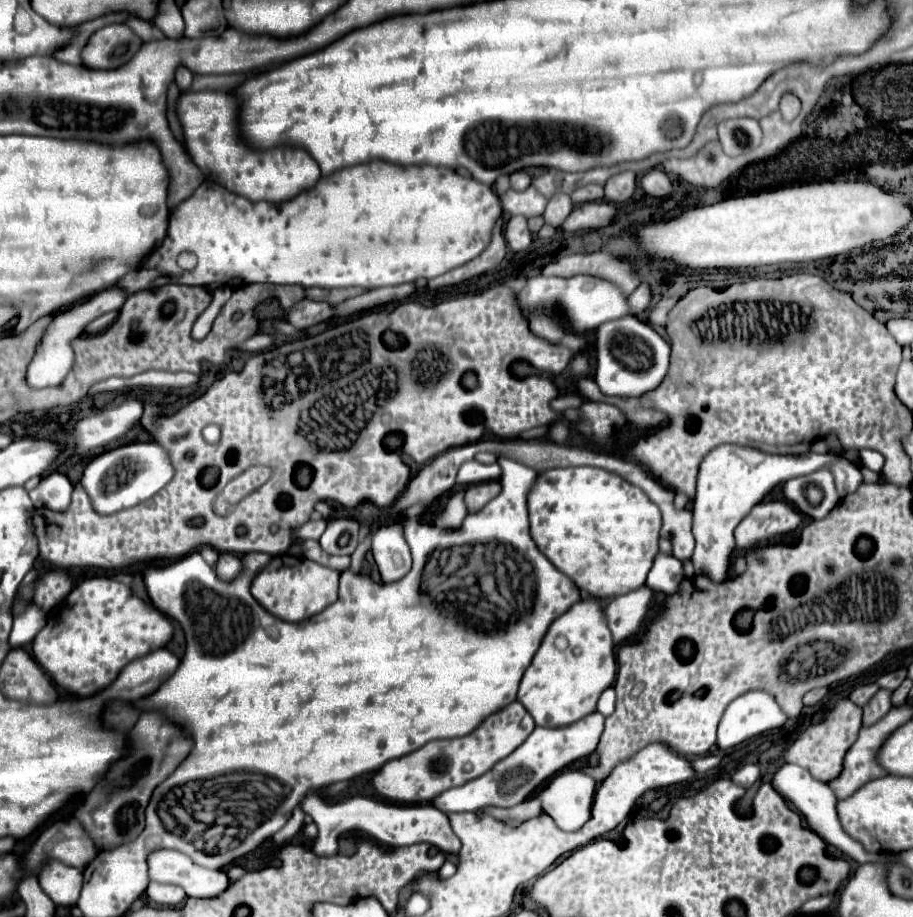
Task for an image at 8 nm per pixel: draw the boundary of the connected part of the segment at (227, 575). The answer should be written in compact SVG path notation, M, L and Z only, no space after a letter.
M221 554L215 570L217 570L219 578L233 580L241 570L241 560L239 560L239 556L233 556L233 554Z

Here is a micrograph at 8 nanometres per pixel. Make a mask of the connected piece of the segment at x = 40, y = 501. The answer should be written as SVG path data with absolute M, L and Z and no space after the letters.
M53 472L49 476L43 476L41 482L29 492L35 508L47 506L51 510L65 510L71 502L71 486L69 478L65 474Z

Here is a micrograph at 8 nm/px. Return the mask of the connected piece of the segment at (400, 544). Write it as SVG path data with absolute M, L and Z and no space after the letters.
M401 522L381 526L373 534L371 553L383 582L395 582L411 570L411 550L409 544L405 544Z

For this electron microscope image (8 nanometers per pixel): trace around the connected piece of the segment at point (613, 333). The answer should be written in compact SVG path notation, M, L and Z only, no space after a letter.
M635 316L609 320L595 330L595 382L607 396L641 396L655 390L669 368L669 344Z

